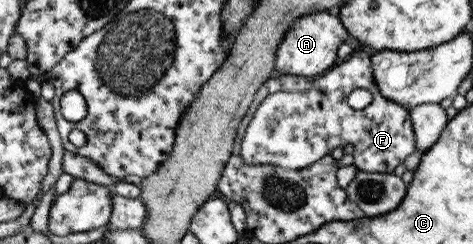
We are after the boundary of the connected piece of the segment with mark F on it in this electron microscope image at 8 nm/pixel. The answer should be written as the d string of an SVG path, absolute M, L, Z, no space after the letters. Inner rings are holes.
M352 52L348 59L342 63L335 63L321 76L311 79L311 82L312 87L308 91L300 93L277 91L267 95L256 108L242 134L240 144L239 154L246 165L267 163L284 169L297 170L318 162L318 159L330 153L335 147L342 148L350 143L353 147L353 164L358 170L392 174L394 167L400 165L406 156L414 151L414 134L409 110L380 95L377 84L374 83L369 56L366 53ZM353 89L367 89L370 92L371 101L364 108L354 110L346 104L346 96Z

